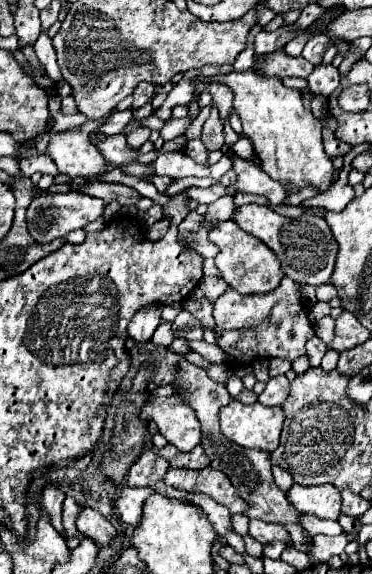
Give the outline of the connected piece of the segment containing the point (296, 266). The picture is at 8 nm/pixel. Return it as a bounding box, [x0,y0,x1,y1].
[233,204,337,286]

